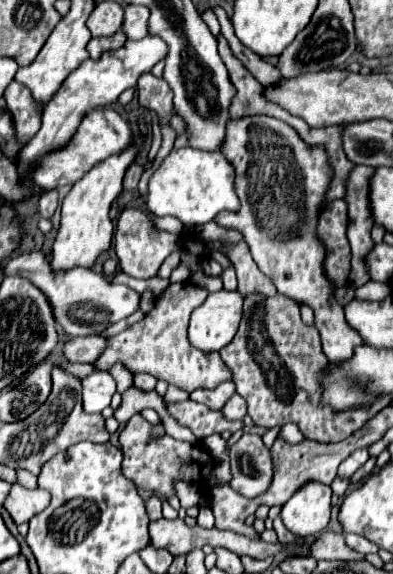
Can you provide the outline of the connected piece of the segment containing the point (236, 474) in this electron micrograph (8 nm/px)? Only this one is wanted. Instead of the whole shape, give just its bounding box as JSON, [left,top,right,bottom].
[229,433,271,497]

